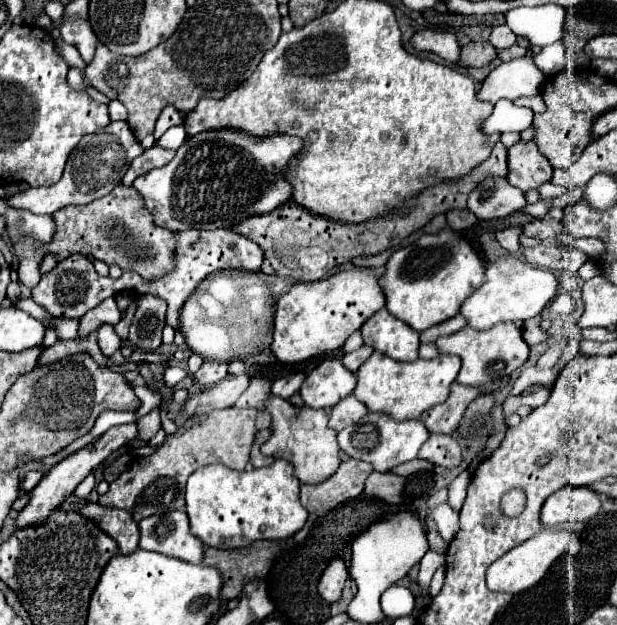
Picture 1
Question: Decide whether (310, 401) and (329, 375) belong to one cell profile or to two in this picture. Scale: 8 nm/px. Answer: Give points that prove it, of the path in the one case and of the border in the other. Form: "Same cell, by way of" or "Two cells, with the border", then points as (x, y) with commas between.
Same cell, by way of (318, 391)

